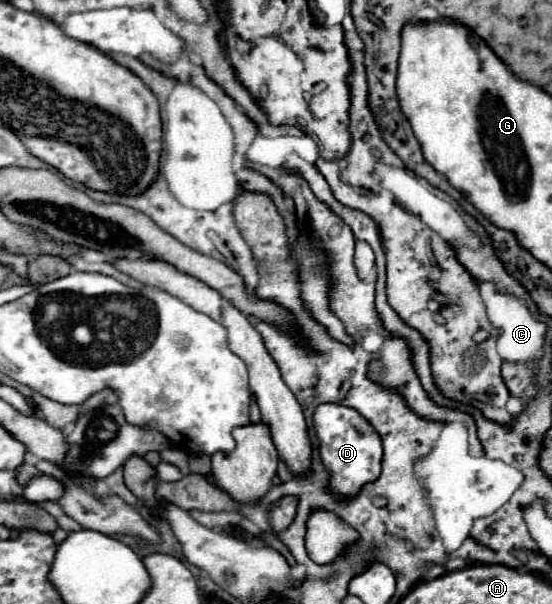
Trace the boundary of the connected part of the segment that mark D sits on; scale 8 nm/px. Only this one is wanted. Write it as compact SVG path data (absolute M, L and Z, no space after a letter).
M319 404L313 412L313 428L319 440L319 456L329 470L329 486L337 500L345 502L355 498L365 484L371 484L381 474L381 460L383 460L383 442L375 428L355 410L343 404Z

